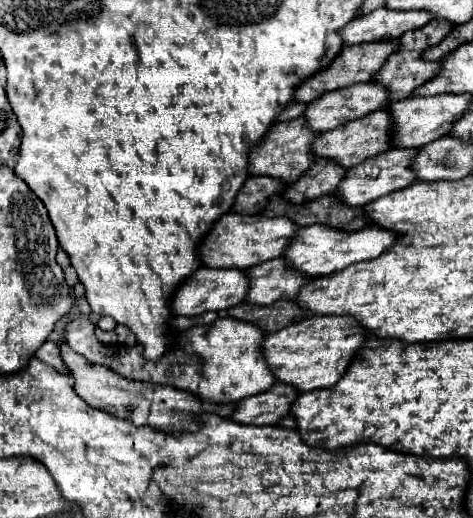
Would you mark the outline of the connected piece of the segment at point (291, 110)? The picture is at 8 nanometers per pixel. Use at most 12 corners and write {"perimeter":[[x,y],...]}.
{"perimeter":[[291,102],[274,123],[303,115],[306,104]]}

